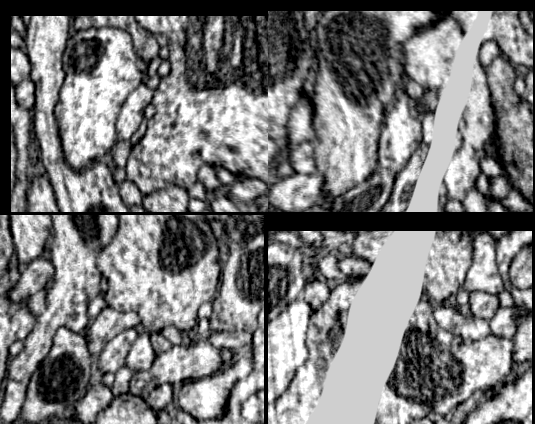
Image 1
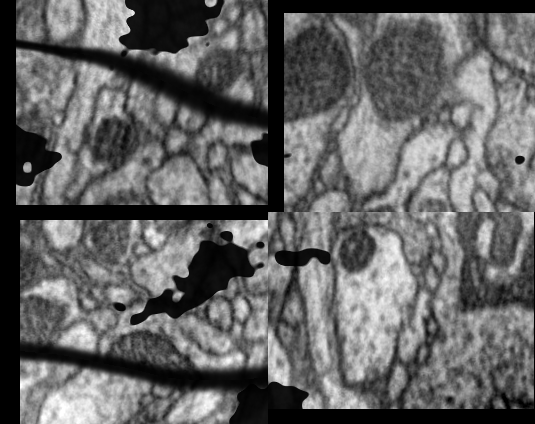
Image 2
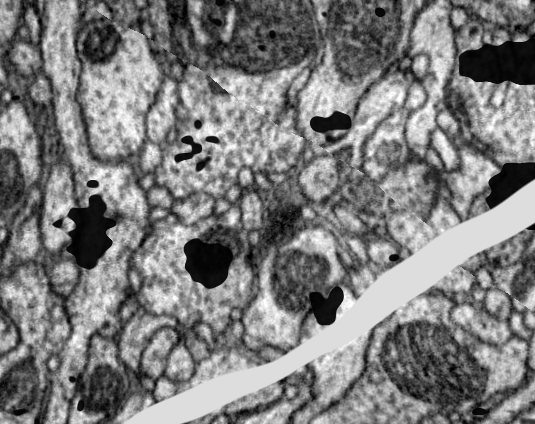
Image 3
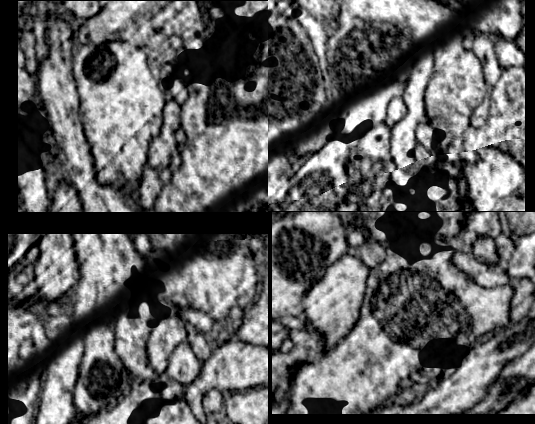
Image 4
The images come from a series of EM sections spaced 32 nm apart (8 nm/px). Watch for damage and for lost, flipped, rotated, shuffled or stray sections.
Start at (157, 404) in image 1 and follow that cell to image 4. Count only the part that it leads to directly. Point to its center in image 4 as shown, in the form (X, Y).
(213, 401)

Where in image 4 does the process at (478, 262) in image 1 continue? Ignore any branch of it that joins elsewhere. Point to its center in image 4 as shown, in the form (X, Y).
(485, 222)

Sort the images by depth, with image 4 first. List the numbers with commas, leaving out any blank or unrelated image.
4, 2, 3, 1

